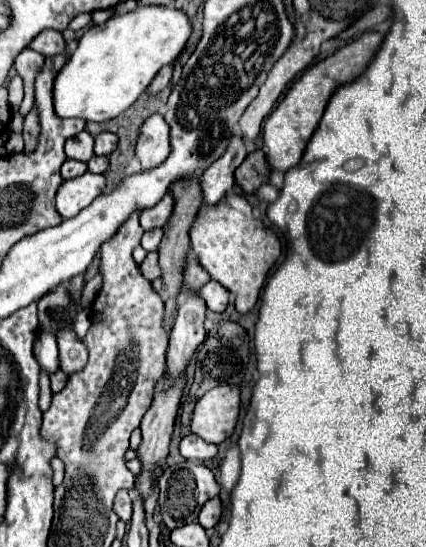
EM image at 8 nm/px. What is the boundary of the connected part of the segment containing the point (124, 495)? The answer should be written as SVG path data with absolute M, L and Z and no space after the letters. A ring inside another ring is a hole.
M121 489L121 491L117 493L113 511L117 513L117 517L119 517L121 521L125 521L125 523L131 521L131 495L129 495L129 491Z

